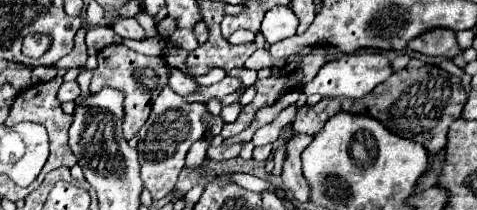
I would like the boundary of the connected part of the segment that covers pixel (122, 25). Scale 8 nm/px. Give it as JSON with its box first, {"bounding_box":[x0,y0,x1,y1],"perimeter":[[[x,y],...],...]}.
{"bounding_box":[112,16,144,40],"perimeter":[[[120,16],[116,18],[112,30],[122,36],[122,38],[136,38],[136,40],[142,40],[144,38],[144,28],[138,24],[136,18],[126,18],[126,16]]]}

